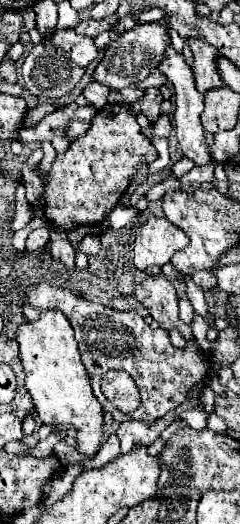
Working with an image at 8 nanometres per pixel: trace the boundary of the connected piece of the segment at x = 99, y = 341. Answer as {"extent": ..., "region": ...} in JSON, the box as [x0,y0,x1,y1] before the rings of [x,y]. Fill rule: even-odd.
{"extent":[24,282,212,422],"region":[[[46,282],[28,288],[30,304],[24,305],[24,316],[28,320],[38,319],[46,310],[60,310],[72,324],[82,354],[82,362],[92,378],[92,390],[106,412],[116,412],[116,404],[108,400],[100,390],[100,380],[108,368],[126,370],[140,392],[140,406],[124,418],[136,418],[152,422],[178,404],[186,402],[192,388],[204,386],[208,372],[212,370],[212,358],[200,350],[196,340],[186,340],[184,348],[174,348],[168,342],[168,330],[152,330],[138,312],[120,312],[104,306],[102,302],[90,302],[74,296],[68,288],[56,288]]]}

